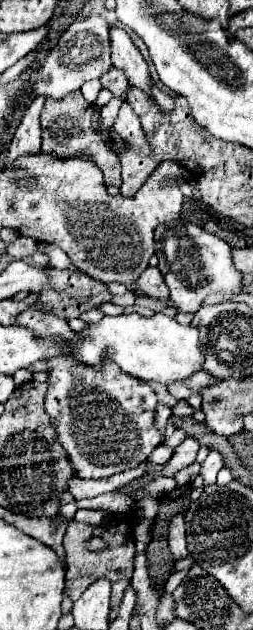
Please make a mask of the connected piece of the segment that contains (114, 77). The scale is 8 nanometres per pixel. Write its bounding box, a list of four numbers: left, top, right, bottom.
[101,68,129,100]

